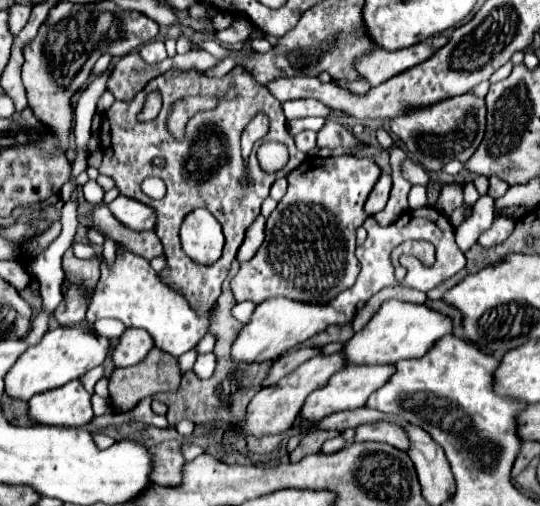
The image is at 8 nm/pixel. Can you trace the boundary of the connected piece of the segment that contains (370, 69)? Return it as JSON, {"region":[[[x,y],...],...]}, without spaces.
{"region":[[[420,42],[412,48],[402,48],[400,52],[384,52],[384,50],[376,50],[370,52],[366,56],[362,56],[356,62],[356,70],[372,84],[378,86],[384,80],[406,72],[408,68],[414,68],[416,64],[422,64],[424,60],[428,60],[434,54],[432,46],[428,42]]]}

